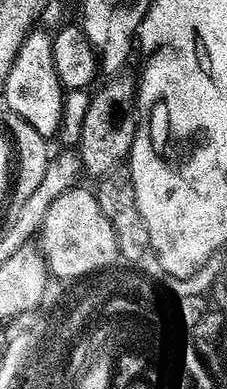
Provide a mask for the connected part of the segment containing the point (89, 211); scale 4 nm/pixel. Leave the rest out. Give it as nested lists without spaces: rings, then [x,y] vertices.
[[[83,184],[71,186],[50,204],[38,231],[39,238],[39,257],[53,279],[83,280],[89,275],[111,267],[111,262],[117,261],[120,253],[114,228],[110,220],[106,220],[102,204],[98,204],[95,193],[91,189],[87,190]]]

